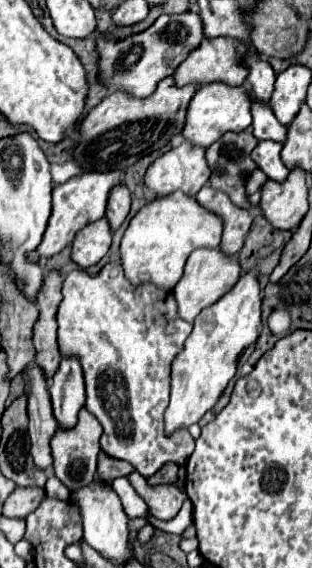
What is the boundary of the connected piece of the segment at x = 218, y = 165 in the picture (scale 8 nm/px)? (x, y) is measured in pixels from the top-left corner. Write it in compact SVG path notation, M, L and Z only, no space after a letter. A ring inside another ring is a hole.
M244 130L240 134L228 132L218 142L206 148L206 160L212 170L210 186L214 190L222 190L228 194L232 204L240 208L250 208L246 192L244 192L244 178L256 168L250 158L252 148L258 144L252 132ZM232 174L232 186L228 184L228 176Z

